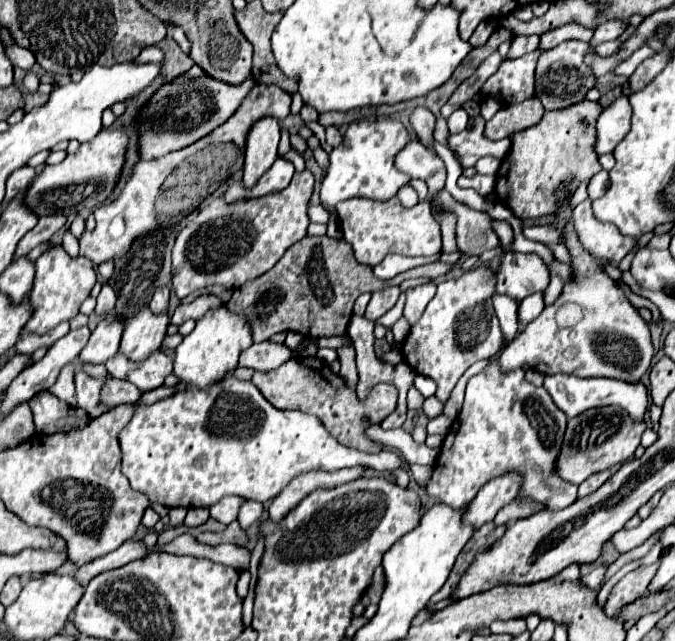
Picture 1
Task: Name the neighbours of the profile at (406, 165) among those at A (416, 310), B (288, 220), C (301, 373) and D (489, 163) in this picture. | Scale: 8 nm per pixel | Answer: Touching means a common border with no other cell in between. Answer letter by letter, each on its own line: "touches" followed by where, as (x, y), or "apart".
A: apart
B: apart
C: apart
D: apart

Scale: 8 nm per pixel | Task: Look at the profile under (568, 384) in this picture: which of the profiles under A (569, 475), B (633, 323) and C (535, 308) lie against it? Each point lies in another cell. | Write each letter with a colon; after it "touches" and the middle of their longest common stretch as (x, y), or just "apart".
A: touches (606, 406)
B: touches (592, 377)
C: apart

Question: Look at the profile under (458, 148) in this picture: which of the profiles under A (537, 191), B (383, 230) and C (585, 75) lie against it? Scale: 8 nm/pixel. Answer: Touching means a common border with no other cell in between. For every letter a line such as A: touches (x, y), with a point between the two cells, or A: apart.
A: touches (509, 150)
B: apart
C: apart

